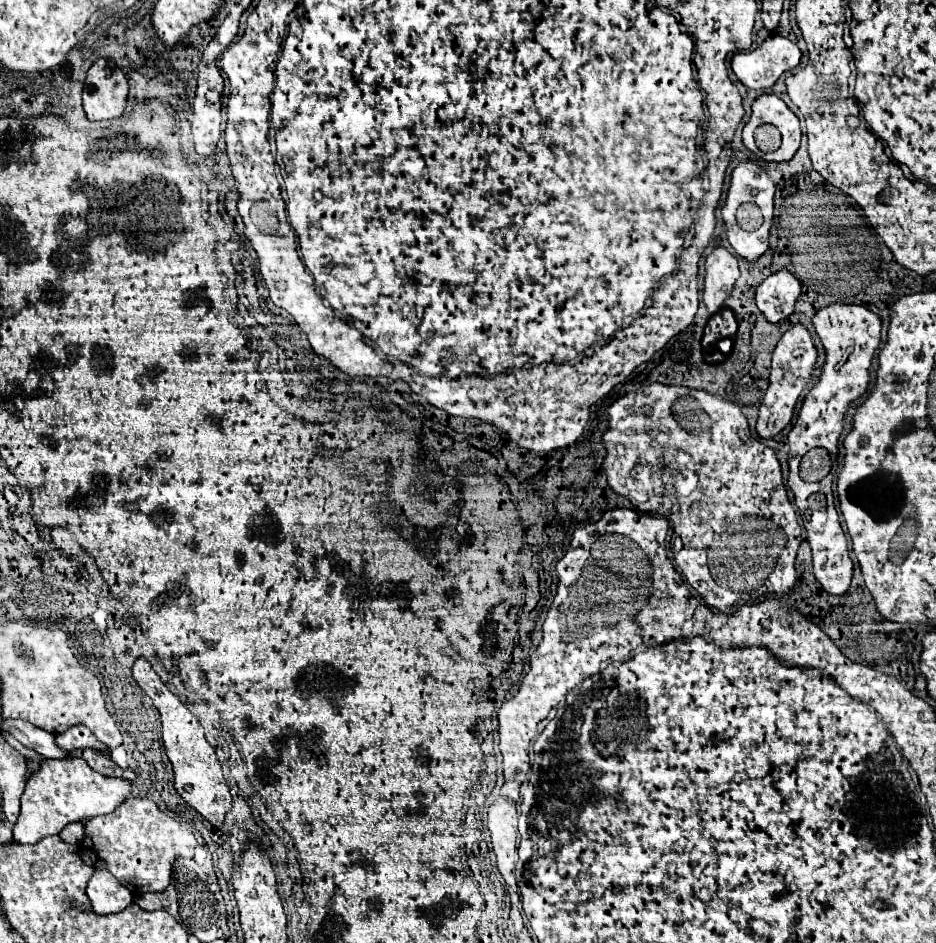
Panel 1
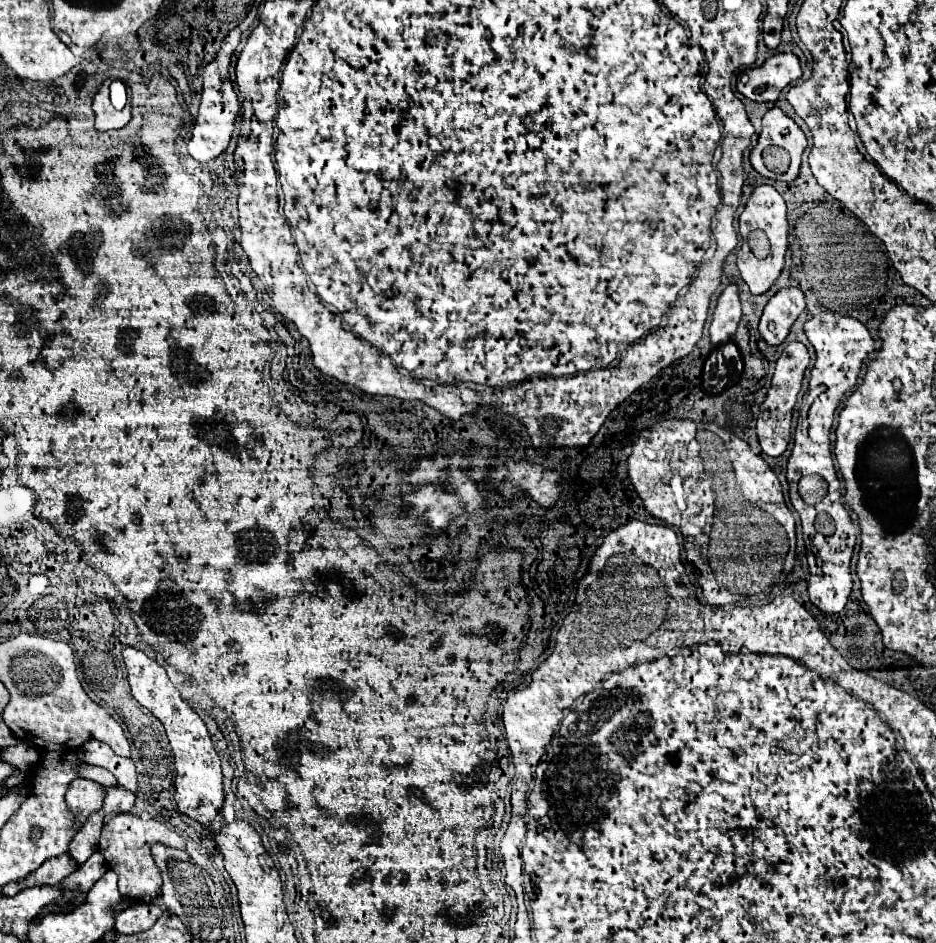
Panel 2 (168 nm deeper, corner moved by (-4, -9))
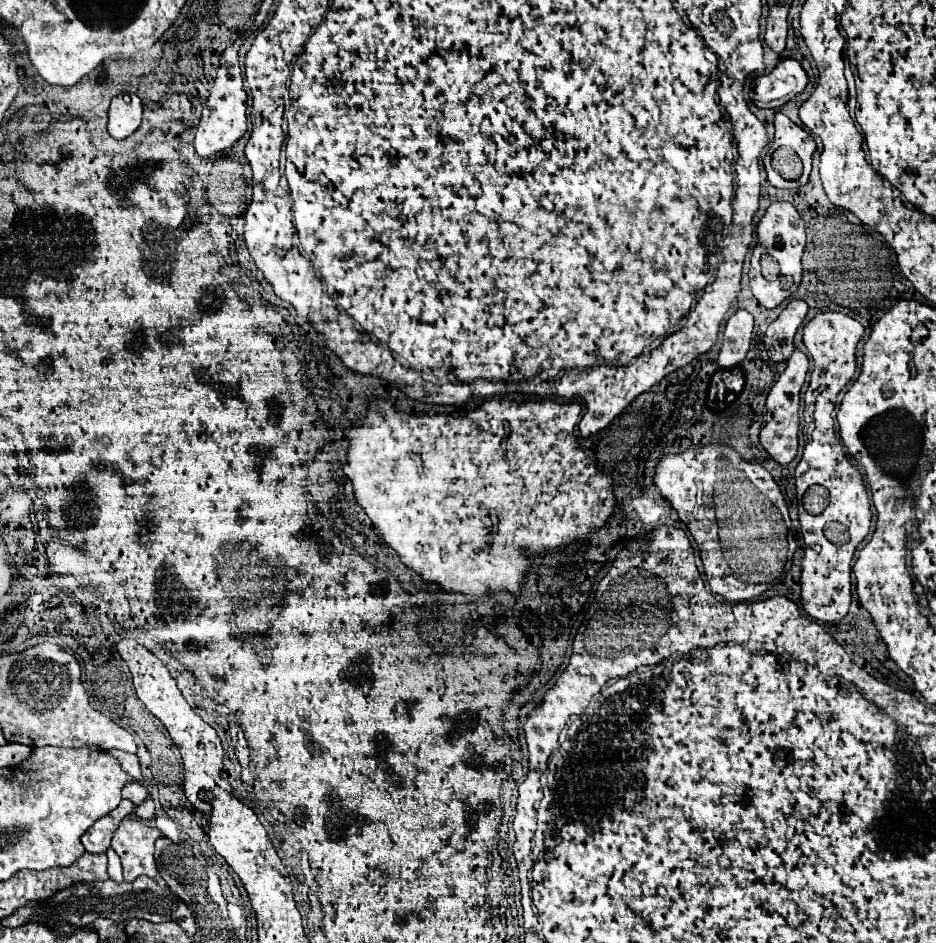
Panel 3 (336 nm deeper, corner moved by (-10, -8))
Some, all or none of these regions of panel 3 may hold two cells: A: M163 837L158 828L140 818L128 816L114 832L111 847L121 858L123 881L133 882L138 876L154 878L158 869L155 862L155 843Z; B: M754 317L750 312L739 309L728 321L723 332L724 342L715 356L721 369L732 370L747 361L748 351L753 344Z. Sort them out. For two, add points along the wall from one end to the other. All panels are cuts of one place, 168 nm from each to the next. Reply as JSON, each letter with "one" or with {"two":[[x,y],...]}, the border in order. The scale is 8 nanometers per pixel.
{"A":"one","B":"one"}

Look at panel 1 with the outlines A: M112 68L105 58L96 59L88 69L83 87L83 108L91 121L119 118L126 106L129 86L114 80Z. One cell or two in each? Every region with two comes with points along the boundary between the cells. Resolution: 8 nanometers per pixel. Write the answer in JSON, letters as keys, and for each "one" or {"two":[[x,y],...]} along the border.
{"A":"one"}

